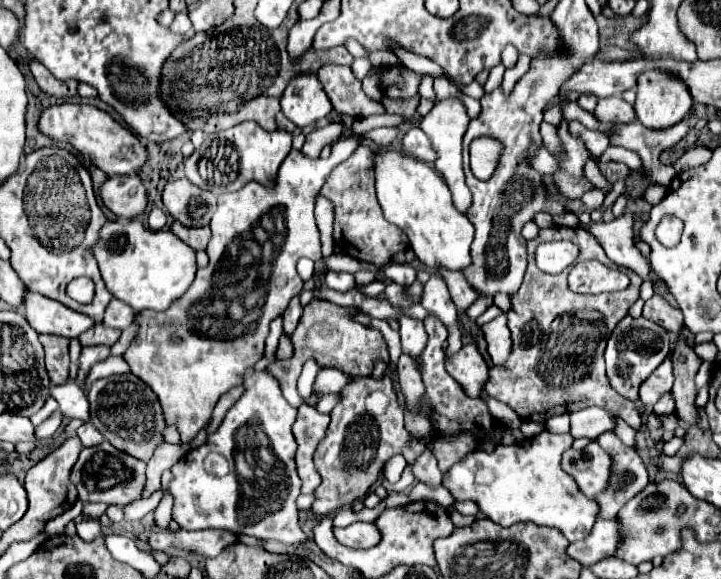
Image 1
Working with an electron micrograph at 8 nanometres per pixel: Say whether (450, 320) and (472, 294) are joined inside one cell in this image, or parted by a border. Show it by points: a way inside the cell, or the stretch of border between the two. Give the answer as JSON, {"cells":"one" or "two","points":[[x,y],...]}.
{"cells":"two","points":[[438,272],[439,276],[446,282],[459,312]]}

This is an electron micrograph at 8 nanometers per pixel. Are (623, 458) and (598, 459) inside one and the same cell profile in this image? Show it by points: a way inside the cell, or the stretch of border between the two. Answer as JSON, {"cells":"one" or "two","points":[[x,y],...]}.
{"cells":"two","points":[[595,498],[600,493],[606,492],[606,489],[609,489],[611,476],[613,474],[613,457],[605,449],[602,449],[602,446],[596,440]]}

